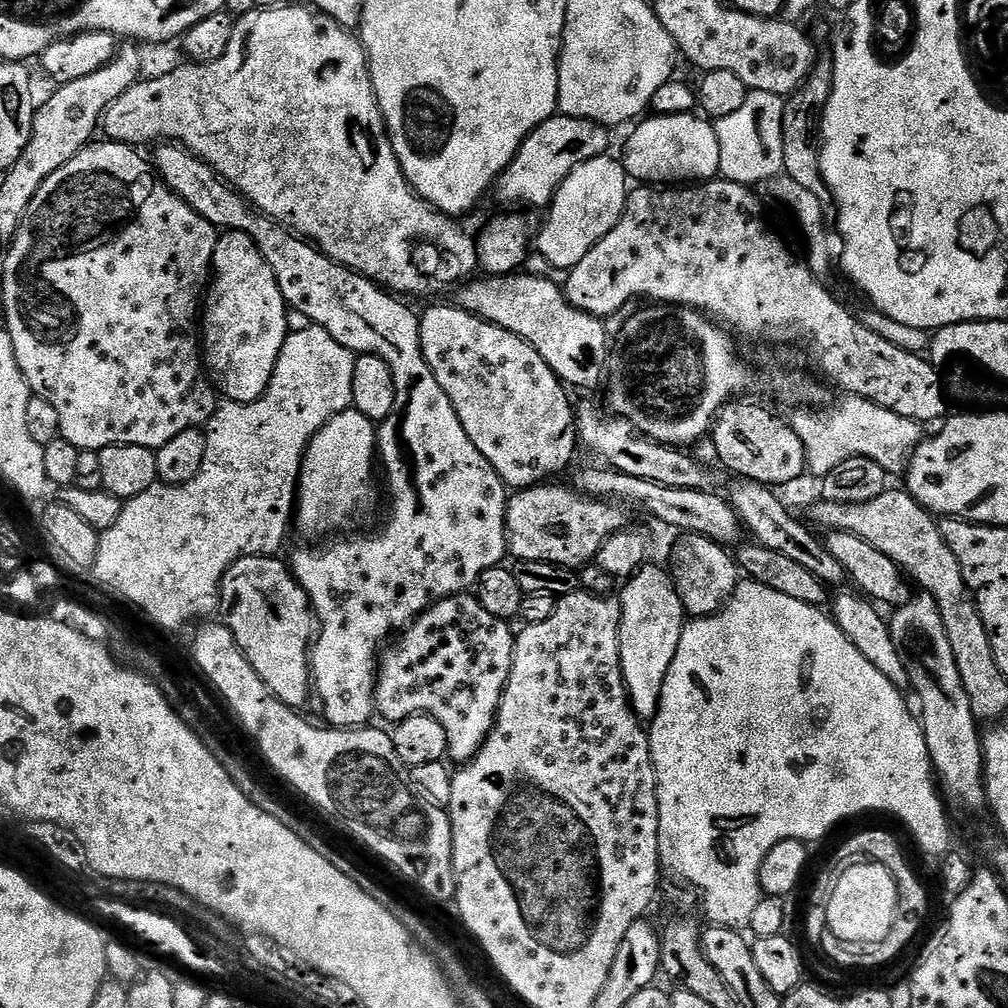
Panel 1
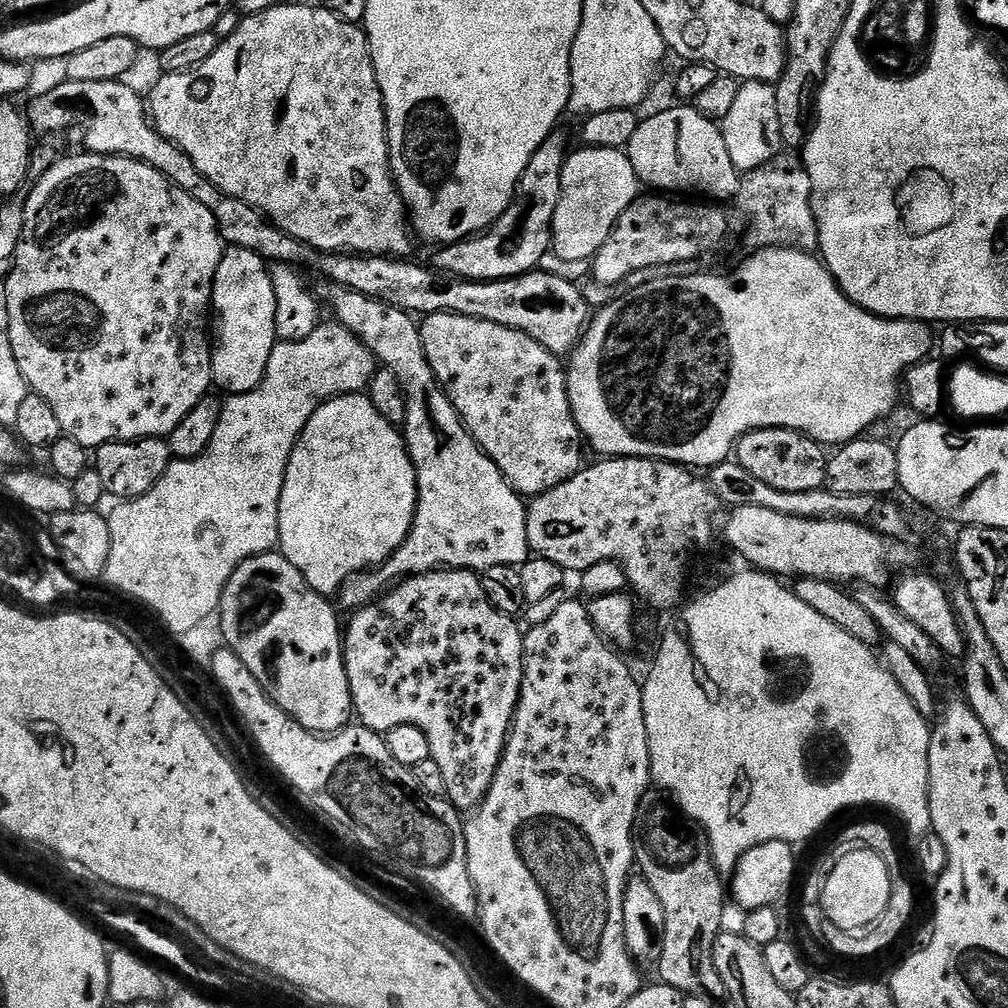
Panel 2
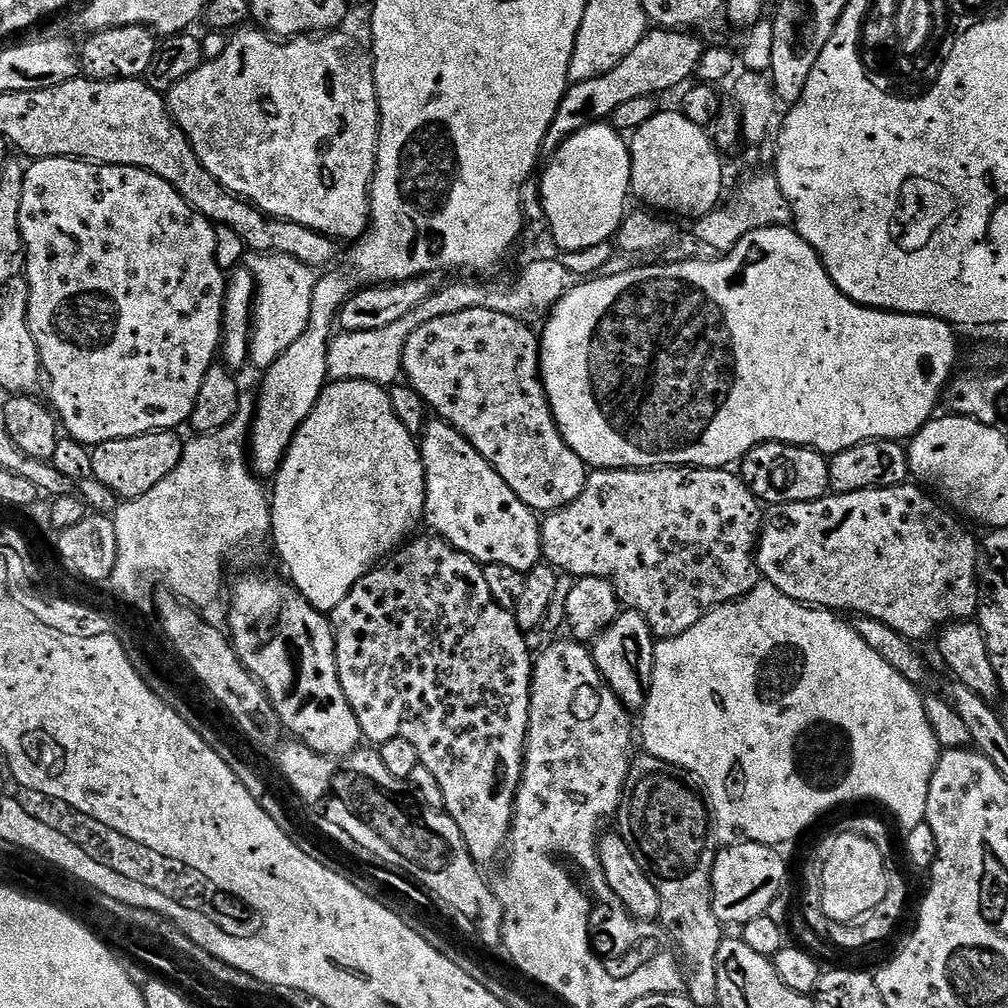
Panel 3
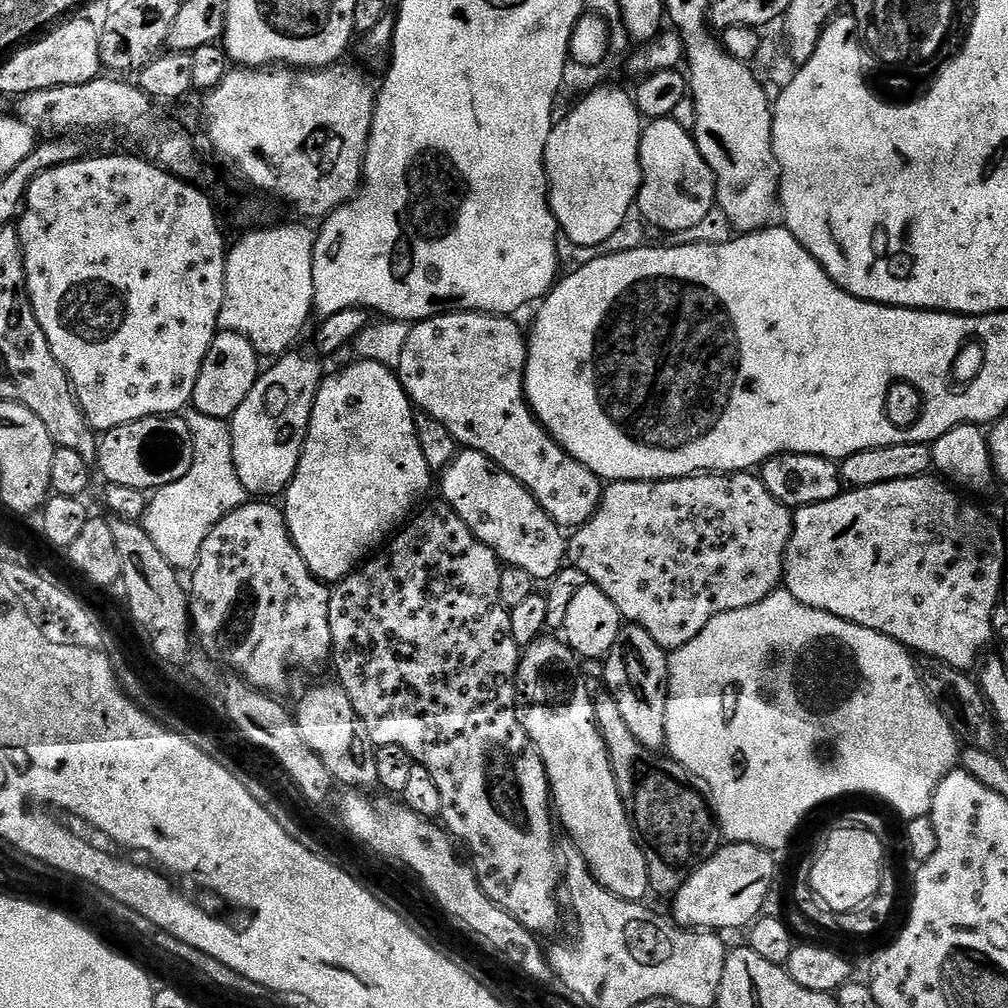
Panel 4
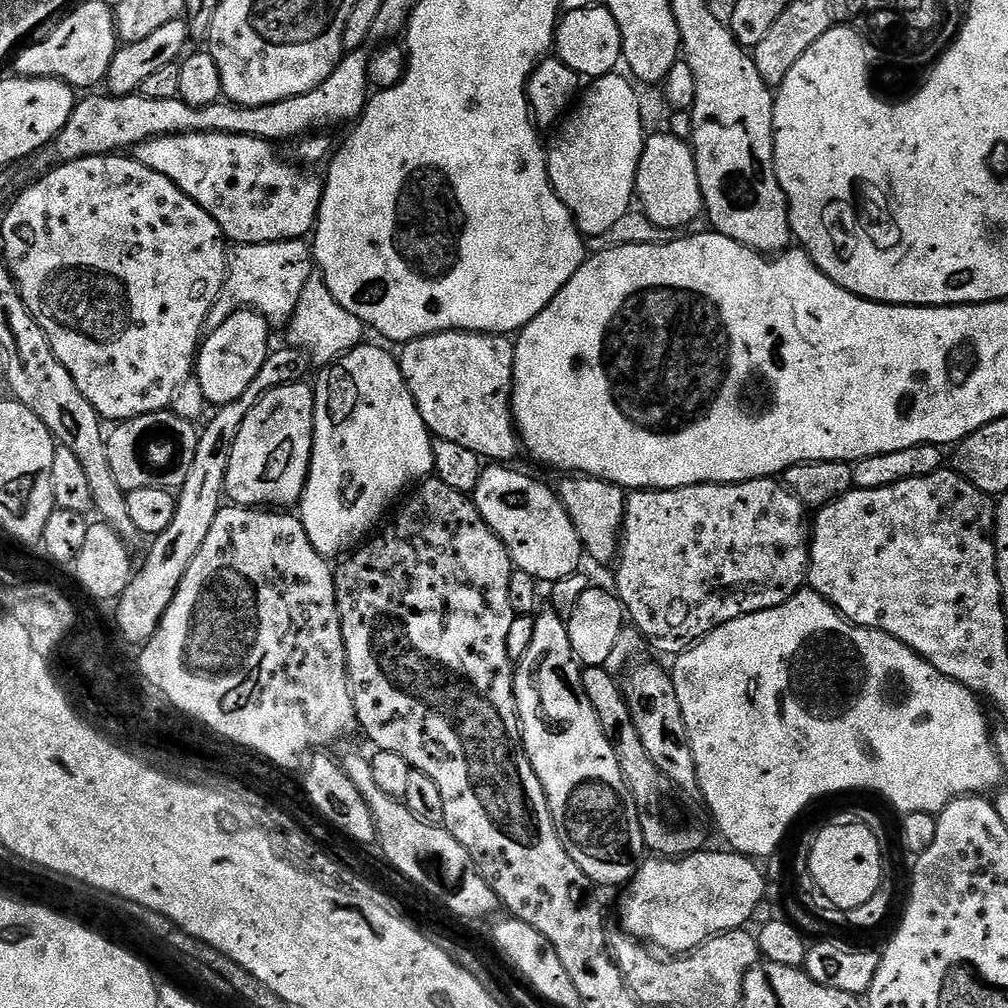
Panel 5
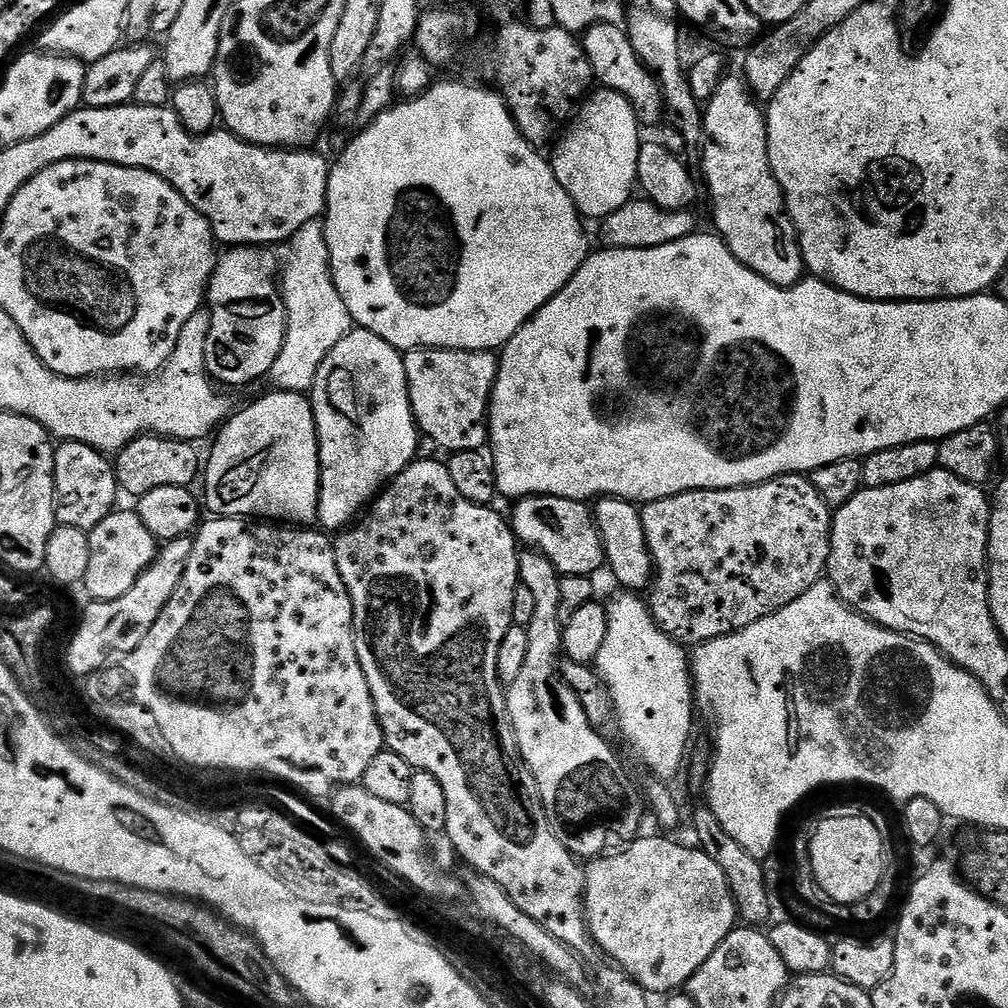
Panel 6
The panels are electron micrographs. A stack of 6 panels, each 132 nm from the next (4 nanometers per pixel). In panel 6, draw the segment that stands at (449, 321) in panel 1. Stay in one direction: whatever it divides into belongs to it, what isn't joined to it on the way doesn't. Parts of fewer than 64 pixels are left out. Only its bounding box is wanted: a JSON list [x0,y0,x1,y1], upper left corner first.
[403,348,654,593]

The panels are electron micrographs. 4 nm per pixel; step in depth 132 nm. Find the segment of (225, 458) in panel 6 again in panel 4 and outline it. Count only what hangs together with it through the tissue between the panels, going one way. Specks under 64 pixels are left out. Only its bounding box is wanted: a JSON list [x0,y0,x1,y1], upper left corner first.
[230,358,321,498]

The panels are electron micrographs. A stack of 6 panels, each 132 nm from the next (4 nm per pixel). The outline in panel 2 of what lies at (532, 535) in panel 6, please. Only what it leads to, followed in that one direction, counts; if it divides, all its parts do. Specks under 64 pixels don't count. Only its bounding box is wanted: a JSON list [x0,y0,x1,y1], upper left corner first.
[318,282,530,610]

